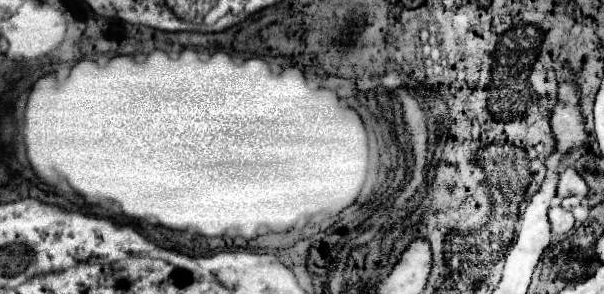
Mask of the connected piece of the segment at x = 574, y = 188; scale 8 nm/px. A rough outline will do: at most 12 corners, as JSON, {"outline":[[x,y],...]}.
{"outline":[[567,167],[555,197],[587,195],[587,185],[577,169]]}

